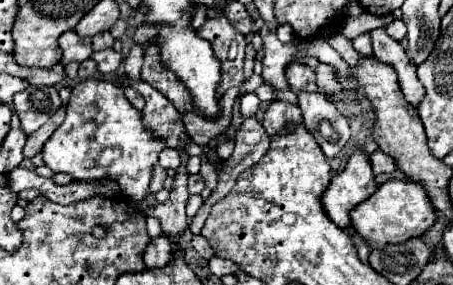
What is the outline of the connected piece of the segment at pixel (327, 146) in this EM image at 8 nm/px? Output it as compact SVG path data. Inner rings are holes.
M299 91L299 107L303 111L303 125L315 137L325 157L331 161L349 141L347 119L321 93Z

